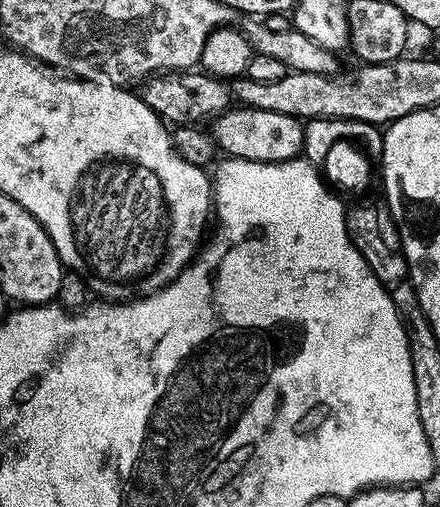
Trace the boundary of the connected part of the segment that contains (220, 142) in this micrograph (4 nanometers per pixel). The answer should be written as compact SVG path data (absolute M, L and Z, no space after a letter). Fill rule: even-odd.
M235 106L211 120L210 134L225 156L246 161L281 163L297 158L304 149L304 123L294 115L270 113L270 109Z

